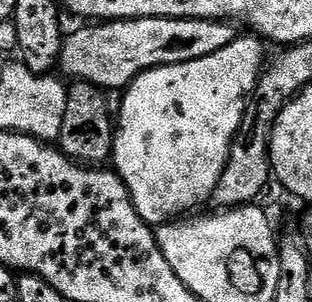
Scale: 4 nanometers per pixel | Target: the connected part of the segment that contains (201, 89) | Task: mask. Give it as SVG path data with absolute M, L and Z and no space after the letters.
M244 36L237 37L235 42L230 43L228 47L222 48L220 51L214 52L212 55L202 56L201 59L190 60L189 62L183 62L182 64L174 64L173 66L159 66L158 68L154 68L153 70L146 70L143 74L139 74L129 84L128 87L123 91L122 97L124 99L120 102L120 114L118 110L118 125L114 130L114 141L112 144L112 157L111 161L114 163L114 169L117 174L120 175L120 178L126 184L126 188L130 192L130 196L132 197L132 203L134 204L134 208L138 212L140 216L142 216L142 220L148 223L149 226L153 228L159 228L173 220L179 219L181 216L187 215L189 212L187 210L192 210L195 206L200 206L203 202L207 203L209 199L211 199L212 193L214 192L214 188L218 184L218 180L222 176L222 172L226 168L226 164L228 163L228 158L230 157L230 148L232 147L232 141L236 139L236 133L238 132L238 128L242 124L242 116L244 115L244 110L248 106L248 99L252 97L253 94L256 93L256 84L260 81L260 76L262 71L265 69L266 61L264 62L264 46L265 43L261 41L259 37L256 36L247 36L248 38L244 38Z

